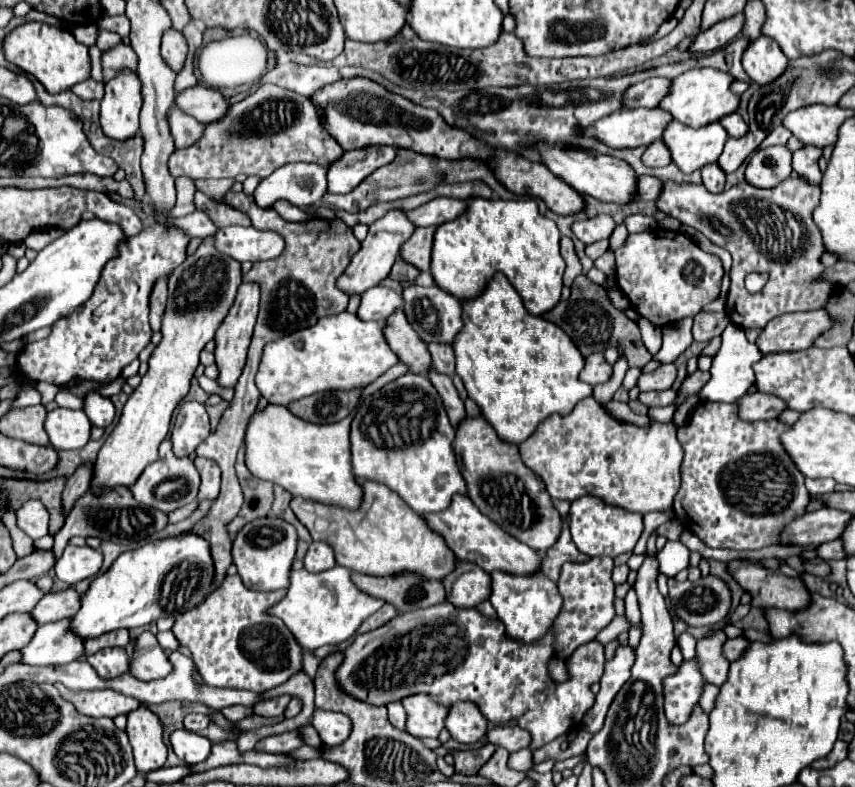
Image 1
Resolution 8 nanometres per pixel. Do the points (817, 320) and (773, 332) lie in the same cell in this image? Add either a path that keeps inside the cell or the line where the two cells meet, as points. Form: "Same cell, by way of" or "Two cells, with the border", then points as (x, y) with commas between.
Same cell, by way of (798, 317)

